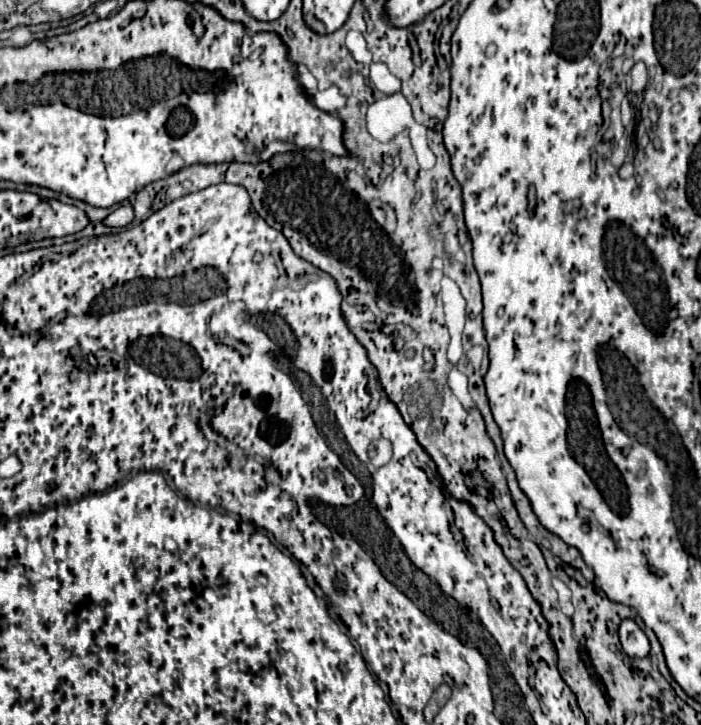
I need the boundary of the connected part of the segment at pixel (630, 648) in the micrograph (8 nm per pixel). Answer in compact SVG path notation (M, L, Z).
M623 620L619 626L621 648L629 658L645 658L649 654L649 640L635 620Z

